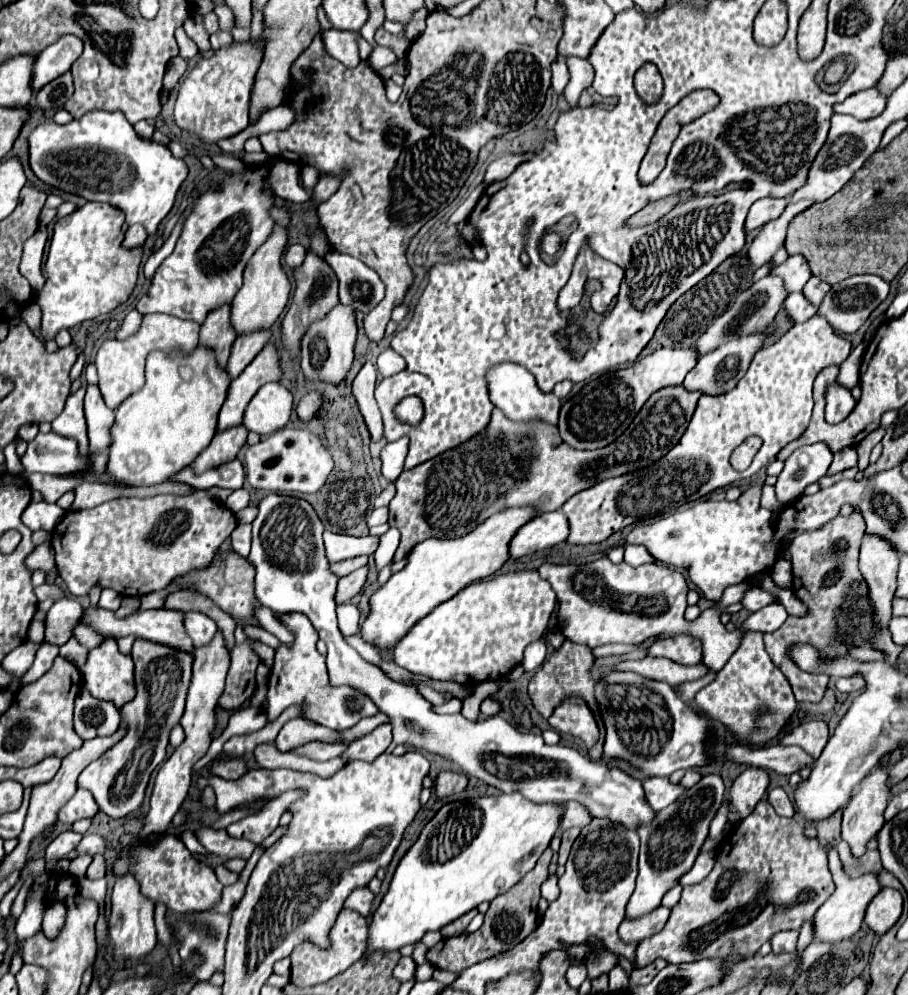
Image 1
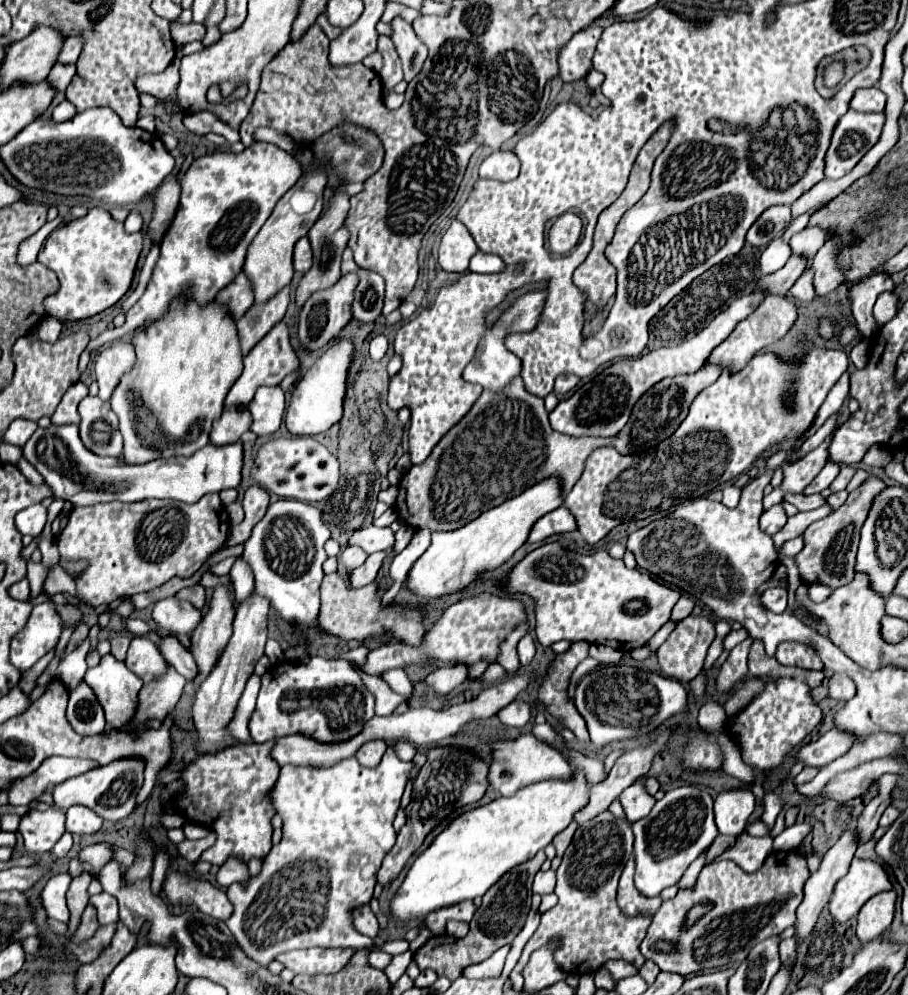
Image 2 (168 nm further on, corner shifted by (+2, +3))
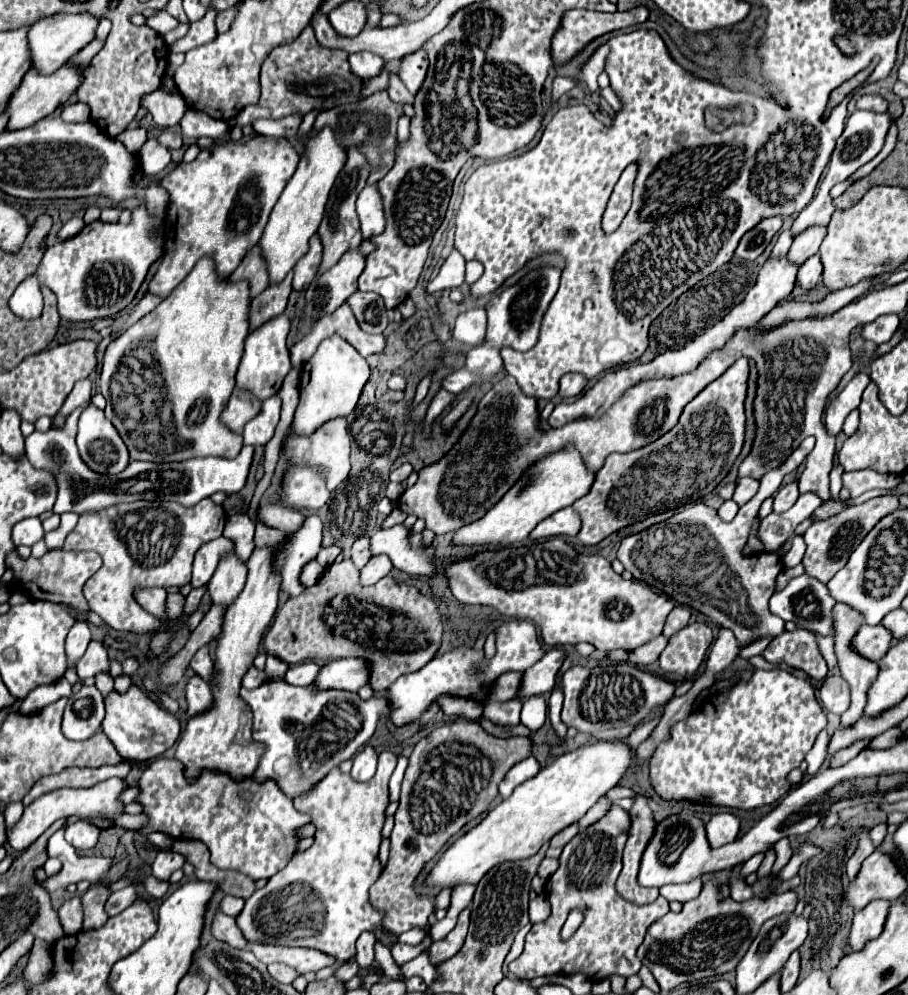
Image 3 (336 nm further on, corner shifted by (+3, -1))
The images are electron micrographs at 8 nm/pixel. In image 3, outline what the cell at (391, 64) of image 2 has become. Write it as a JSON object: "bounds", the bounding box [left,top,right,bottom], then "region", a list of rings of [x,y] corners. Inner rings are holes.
{"bounds":[388,75,414,105],"region":[[[392,75],[390,77],[390,87],[388,87],[388,95],[394,103],[400,103],[400,105],[406,105],[406,103],[414,103],[414,97],[408,93],[408,89],[404,89],[404,83],[400,81],[398,75]]]}

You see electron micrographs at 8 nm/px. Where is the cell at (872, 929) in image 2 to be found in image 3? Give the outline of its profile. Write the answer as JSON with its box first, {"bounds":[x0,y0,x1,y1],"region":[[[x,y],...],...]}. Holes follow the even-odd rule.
{"bounds":[848,901,888,951],"region":[[[874,901],[872,905],[866,905],[862,911],[856,911],[848,937],[852,951],[862,951],[870,939],[876,939],[882,933],[884,921],[888,917],[888,907],[888,901]]]}

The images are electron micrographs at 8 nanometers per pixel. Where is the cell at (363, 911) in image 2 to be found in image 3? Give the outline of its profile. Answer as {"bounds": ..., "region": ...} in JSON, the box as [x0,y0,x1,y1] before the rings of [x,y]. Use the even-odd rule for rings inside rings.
{"bounds":[354,933,376,973],"region":[[[362,933],[360,939],[358,939],[358,953],[356,953],[354,959],[360,965],[362,973],[368,971],[374,965],[374,961],[376,961],[376,957],[374,957],[374,943],[376,943],[376,939],[374,939],[372,933]]]}

